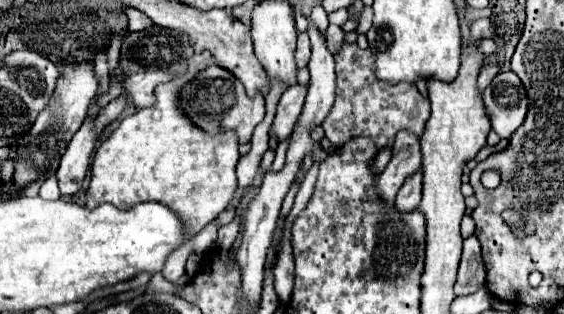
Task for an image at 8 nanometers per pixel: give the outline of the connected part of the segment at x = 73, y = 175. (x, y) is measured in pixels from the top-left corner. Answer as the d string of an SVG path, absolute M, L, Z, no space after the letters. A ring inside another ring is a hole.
M94 112L92 116L84 120L82 128L74 134L72 142L68 144L66 154L62 156L60 168L56 172L62 196L74 196L82 188L82 182L90 166L90 156L96 148L96 142L100 140L100 136L94 134L98 114L100 112Z

